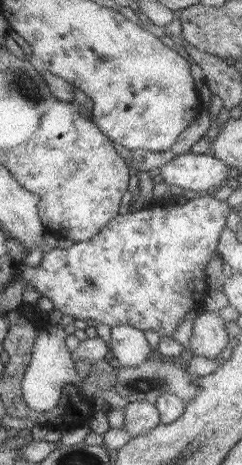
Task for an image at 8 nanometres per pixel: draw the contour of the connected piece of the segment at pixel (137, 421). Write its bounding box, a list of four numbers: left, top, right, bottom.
[122,401,159,438]

